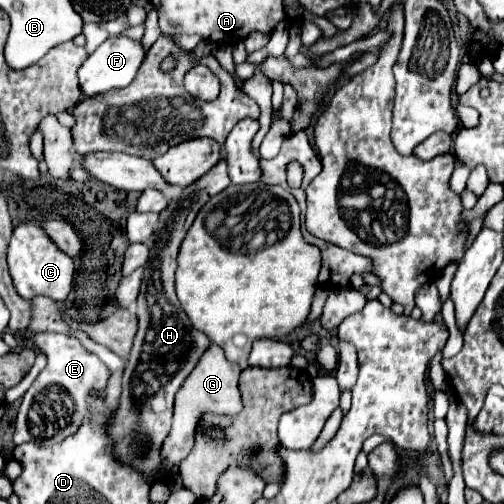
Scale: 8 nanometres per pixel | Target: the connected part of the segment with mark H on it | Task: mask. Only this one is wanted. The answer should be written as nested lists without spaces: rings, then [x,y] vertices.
[[[224,157],[212,167],[204,177],[184,187],[180,197],[170,201],[164,211],[160,211],[160,219],[156,231],[146,241],[150,249],[148,265],[144,267],[144,277],[138,295],[138,335],[134,339],[132,351],[128,355],[128,365],[122,379],[122,397],[120,407],[112,417],[112,425],[108,433],[116,443],[116,455],[122,461],[134,463],[150,483],[156,483],[156,469],[162,465],[160,447],[166,439],[172,425],[172,407],[174,393],[180,389],[184,379],[200,361],[204,349],[208,349],[210,339],[192,327],[188,315],[180,307],[174,293],[174,271],[180,243],[190,229],[196,213],[204,207],[204,203],[224,191],[230,185],[228,169]]]

